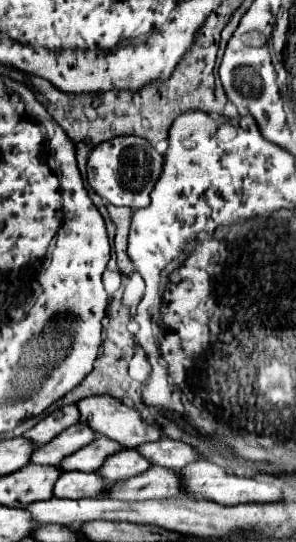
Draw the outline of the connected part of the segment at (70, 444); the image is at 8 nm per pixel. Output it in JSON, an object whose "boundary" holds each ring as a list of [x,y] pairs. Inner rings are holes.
{"boundary":[[[85,423],[71,425],[69,429],[65,429],[59,437],[49,441],[47,445],[37,447],[35,457],[31,457],[31,463],[59,465],[65,457],[69,457],[71,453],[89,445],[91,441],[95,441],[95,437],[97,437],[97,433],[89,425],[85,425]]]}

